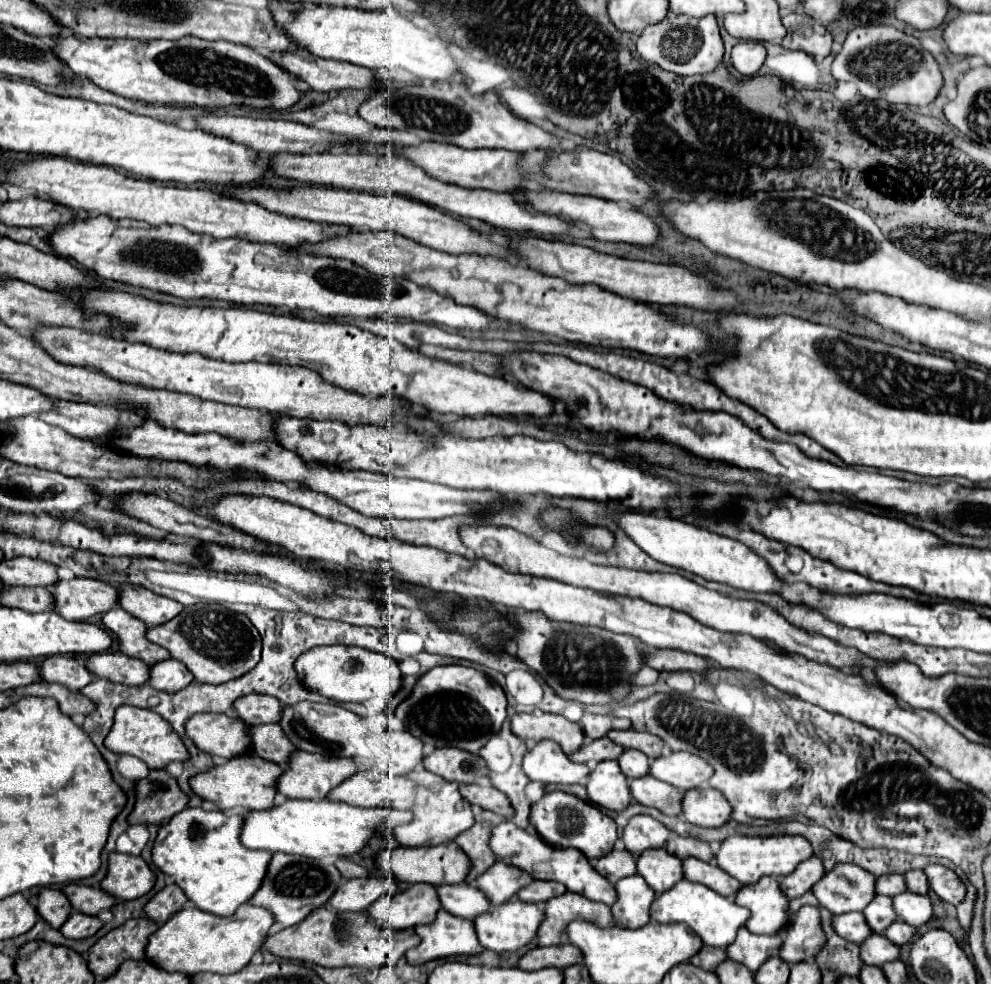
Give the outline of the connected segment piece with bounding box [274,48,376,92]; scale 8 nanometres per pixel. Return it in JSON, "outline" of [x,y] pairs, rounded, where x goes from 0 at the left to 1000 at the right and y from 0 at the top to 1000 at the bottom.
{"outline":[[[295,49],[276,61],[285,71],[309,83],[319,93],[335,93],[347,89],[377,89],[379,81],[373,71],[353,63],[329,61],[315,57],[307,49]]]}

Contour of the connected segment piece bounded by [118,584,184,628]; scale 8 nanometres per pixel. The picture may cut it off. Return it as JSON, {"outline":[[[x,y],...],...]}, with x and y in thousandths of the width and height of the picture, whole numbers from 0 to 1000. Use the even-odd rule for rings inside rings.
{"outline":[[[123,593],[119,596],[119,602],[121,602],[121,616],[133,626],[137,626],[139,630],[143,630],[145,634],[149,634],[149,638],[161,636],[168,630],[174,630],[186,618],[182,612],[159,606],[153,600],[147,600],[143,596]]]}

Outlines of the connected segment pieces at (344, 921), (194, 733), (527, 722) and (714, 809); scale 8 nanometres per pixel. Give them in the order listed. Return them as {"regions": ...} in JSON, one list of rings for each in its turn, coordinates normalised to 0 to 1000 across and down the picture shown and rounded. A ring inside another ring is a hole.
{"regions":[[[[321,923],[311,931],[311,935],[293,941],[281,949],[272,949],[266,963],[274,970],[289,974],[289,976],[301,976],[301,978],[315,978],[327,984],[345,984],[345,982],[359,982],[359,984],[385,984],[385,982],[400,982],[404,974],[408,974],[410,965],[424,959],[424,951],[412,943],[412,945],[400,945],[398,943],[383,943],[373,933],[371,927],[335,927],[331,923]]],[[[202,726],[188,734],[188,746],[194,754],[214,766],[236,770],[244,768],[252,760],[252,738],[232,726]]],[[[519,726],[515,730],[517,744],[525,752],[559,752],[567,758],[571,766],[585,762],[589,756],[589,742],[585,736],[579,736],[563,726]]],[[[700,801],[692,805],[688,829],[706,841],[727,841],[737,833],[737,815],[720,801]]]]}

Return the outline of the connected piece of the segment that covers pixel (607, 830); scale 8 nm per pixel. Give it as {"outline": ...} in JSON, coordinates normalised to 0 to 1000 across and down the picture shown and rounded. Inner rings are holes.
{"outline":[[[553,805],[541,817],[537,817],[535,837],[553,858],[581,862],[595,874],[614,868],[624,852],[624,839],[616,829],[607,827],[603,819],[571,805]]]}

